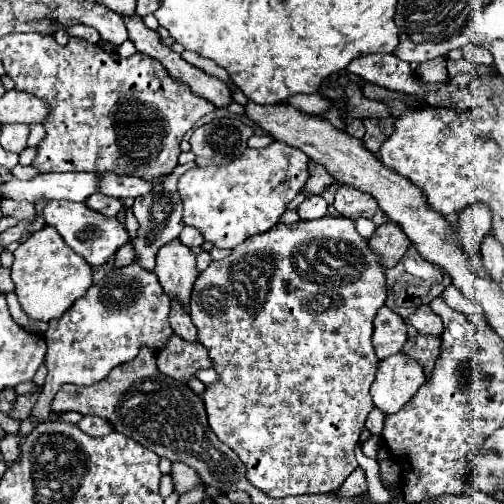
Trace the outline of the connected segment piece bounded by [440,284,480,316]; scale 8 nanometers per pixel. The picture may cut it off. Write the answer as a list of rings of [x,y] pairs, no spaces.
[[[446,286],[446,290],[442,292],[440,296],[450,308],[458,310],[458,312],[464,312],[464,314],[474,314],[476,316],[476,310],[480,310],[480,306],[468,298],[464,298],[464,294],[460,294],[460,290],[456,286]]]

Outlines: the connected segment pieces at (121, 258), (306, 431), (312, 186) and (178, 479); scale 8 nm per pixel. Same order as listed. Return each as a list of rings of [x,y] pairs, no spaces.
[[[128,242],[128,244],[124,244],[118,252],[116,252],[116,256],[114,256],[114,268],[122,268],[122,266],[128,266],[134,258],[134,254],[132,254],[134,250],[132,250],[132,244]]]
[[[324,216],[320,220],[300,220],[294,224],[276,224],[272,230],[252,236],[244,240],[240,246],[232,250],[232,254],[224,260],[214,260],[194,282],[192,294],[190,294],[190,316],[194,326],[198,328],[198,342],[202,342],[210,358],[214,360],[214,370],[220,374],[220,382],[208,384],[206,392],[202,396],[206,412],[208,412],[208,424],[218,436],[220,442],[228,444],[240,460],[248,468],[248,480],[260,488],[264,494],[272,498],[284,498],[303,494],[324,494],[336,492],[346,476],[358,466],[354,456],[354,446],[358,442],[358,436],[364,428],[364,420],[372,406],[370,386],[374,382],[374,374],[378,368],[378,358],[372,348],[372,320],[380,306],[386,302],[386,268],[372,254],[368,240],[362,238],[352,220],[344,216]]]
[[[314,162],[308,164],[308,170],[310,170],[310,178],[308,178],[304,190],[310,194],[320,194],[328,184],[334,182],[334,178],[322,166],[316,166]]]
[[[172,462],[172,478],[174,478],[176,492],[180,492],[180,494],[194,488],[196,484],[202,484],[198,474],[190,466],[184,466],[182,462]]]

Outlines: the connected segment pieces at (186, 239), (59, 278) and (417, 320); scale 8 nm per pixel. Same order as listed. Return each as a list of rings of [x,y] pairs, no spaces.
[[[186,226],[184,232],[180,232],[180,240],[182,240],[182,244],[186,244],[190,248],[202,246],[202,242],[204,242],[204,238],[200,238],[200,232],[194,230],[192,226]]]
[[[44,226],[28,240],[20,242],[14,258],[16,260],[10,272],[16,284],[16,296],[22,310],[32,320],[50,322],[54,318],[60,318],[92,286],[92,268],[74,250],[68,250],[68,246],[64,246],[62,238],[56,234],[56,230],[52,230],[52,226]]]
[[[428,304],[418,306],[416,312],[414,312],[412,316],[408,316],[406,320],[408,320],[418,332],[422,332],[422,334],[436,334],[436,336],[440,336],[442,330],[444,330],[444,326],[442,326],[442,322],[440,322],[440,316],[434,314]]]

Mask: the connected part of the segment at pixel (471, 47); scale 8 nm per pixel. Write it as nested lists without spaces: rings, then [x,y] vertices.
[[[468,44],[462,48],[462,52],[464,52],[464,58],[468,62],[472,62],[474,66],[492,66],[494,64],[492,54],[480,44]]]

